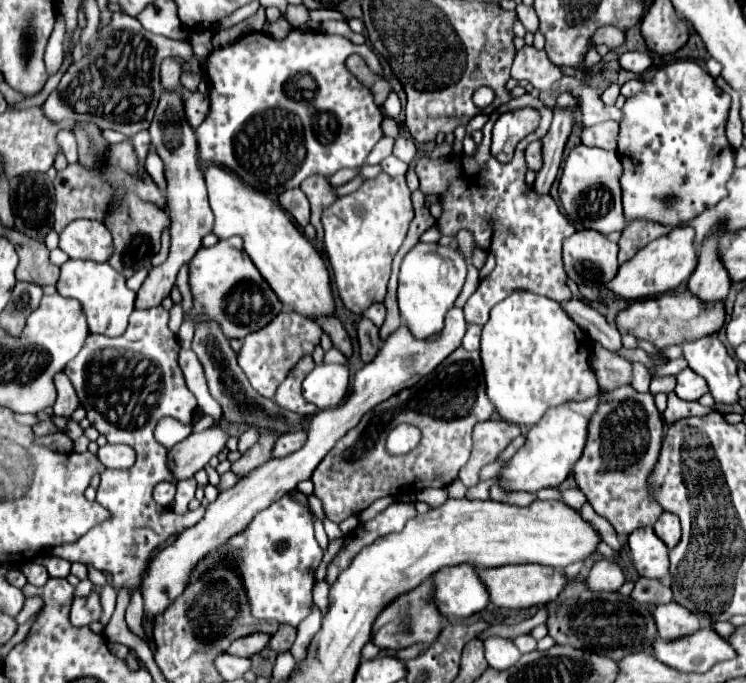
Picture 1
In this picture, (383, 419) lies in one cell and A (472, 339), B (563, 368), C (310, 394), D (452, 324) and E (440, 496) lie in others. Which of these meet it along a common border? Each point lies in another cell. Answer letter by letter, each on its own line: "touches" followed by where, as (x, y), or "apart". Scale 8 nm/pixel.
A: touches (469, 349)
B: touches (485, 383)
C: apart
D: touches (376, 405)
E: touches (430, 487)

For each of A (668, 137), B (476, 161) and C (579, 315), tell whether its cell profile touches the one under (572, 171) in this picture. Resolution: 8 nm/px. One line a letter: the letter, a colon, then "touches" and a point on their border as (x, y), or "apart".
A: touches (620, 187)
B: touches (571, 222)
C: apart

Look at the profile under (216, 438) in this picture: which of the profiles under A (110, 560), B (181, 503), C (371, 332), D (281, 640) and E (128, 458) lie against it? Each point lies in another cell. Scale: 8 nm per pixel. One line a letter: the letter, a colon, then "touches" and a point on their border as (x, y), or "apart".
A: touches (168, 467)
B: touches (185, 479)
C: apart
D: apart
E: apart

